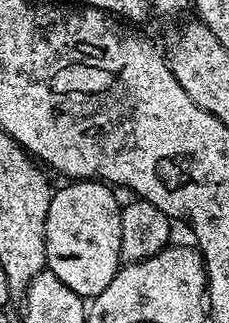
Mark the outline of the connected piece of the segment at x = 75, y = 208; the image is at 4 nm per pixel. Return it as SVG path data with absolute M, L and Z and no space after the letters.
M73 180L66 188L57 188L51 198L49 221L45 227L45 258L48 271L57 275L59 282L71 286L75 294L83 298L92 298L103 294L111 286L117 269L122 267L121 251L121 214L122 205L117 205L117 196L110 185L99 180Z

